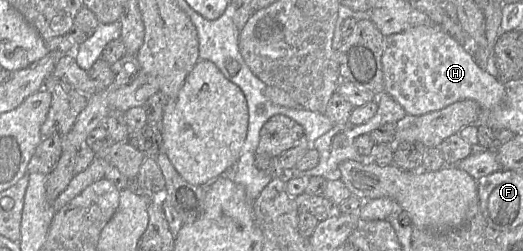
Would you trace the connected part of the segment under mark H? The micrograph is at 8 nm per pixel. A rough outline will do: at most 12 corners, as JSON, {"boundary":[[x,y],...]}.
{"boundary":[[438,25],[384,38],[385,92],[421,116],[506,85]]}

